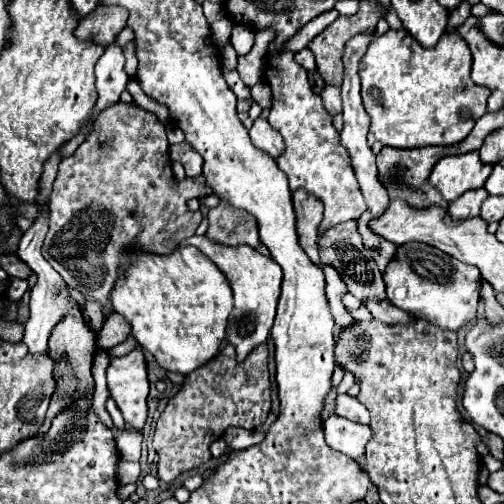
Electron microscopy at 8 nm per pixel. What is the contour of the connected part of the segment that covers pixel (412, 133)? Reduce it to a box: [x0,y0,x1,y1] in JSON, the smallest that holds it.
[360,29,490,149]

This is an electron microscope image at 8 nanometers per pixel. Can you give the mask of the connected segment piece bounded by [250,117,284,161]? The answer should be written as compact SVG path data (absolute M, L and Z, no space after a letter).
M256 119L254 121L254 125L252 125L252 129L250 129L250 139L252 139L252 143L258 147L258 149L262 149L266 155L270 155L274 161L278 159L278 157L282 157L282 153L284 153L284 141L282 141L282 137L280 137L280 133L276 133L270 125L268 125L268 121L266 119Z

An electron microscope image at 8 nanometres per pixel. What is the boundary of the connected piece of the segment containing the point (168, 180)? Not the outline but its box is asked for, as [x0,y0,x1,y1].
[42,101,212,307]

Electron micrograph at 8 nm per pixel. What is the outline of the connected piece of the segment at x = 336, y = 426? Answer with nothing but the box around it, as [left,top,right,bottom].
[324,415,372,461]

